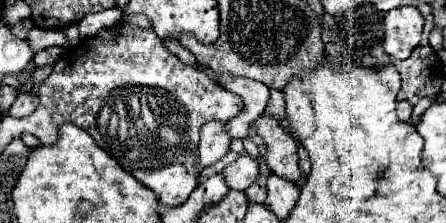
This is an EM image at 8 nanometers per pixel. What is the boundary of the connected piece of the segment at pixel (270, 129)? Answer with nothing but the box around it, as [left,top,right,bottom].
[255,113,303,185]

